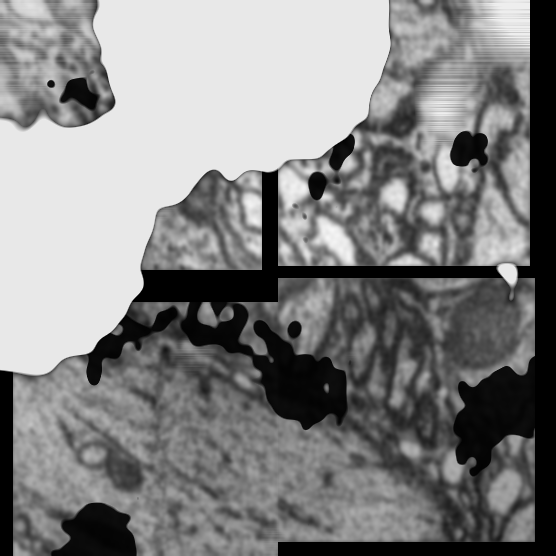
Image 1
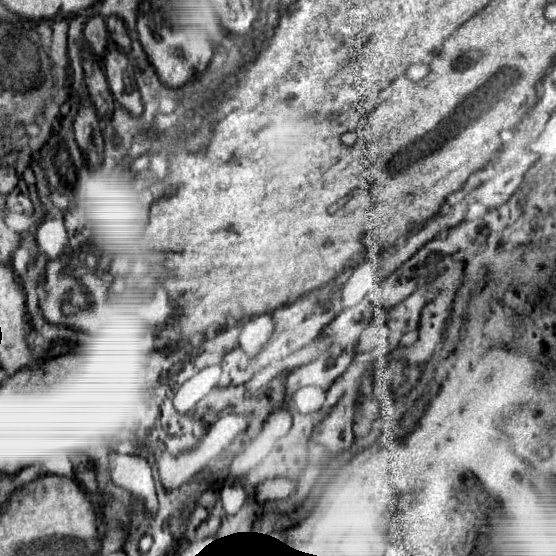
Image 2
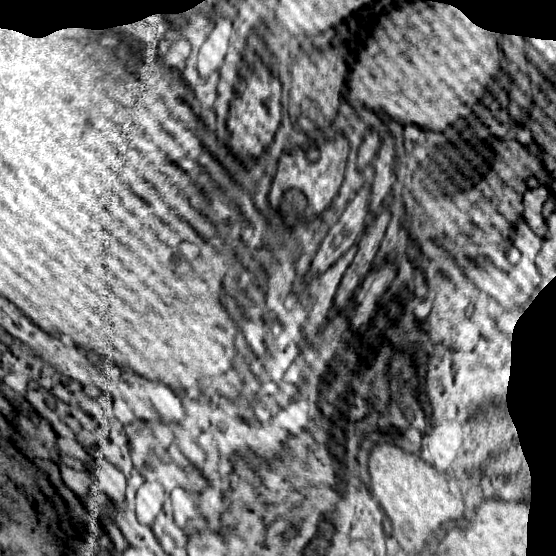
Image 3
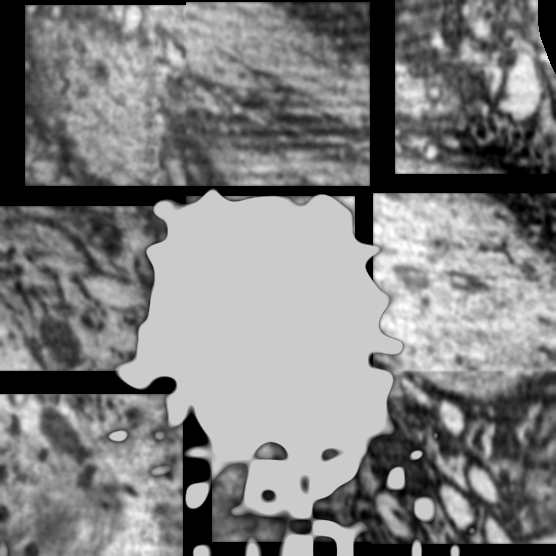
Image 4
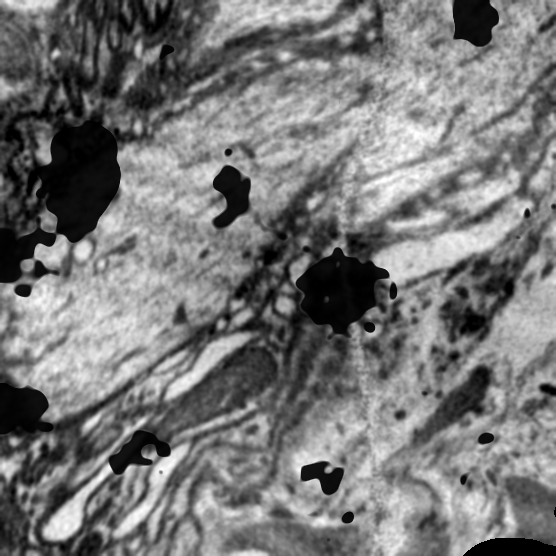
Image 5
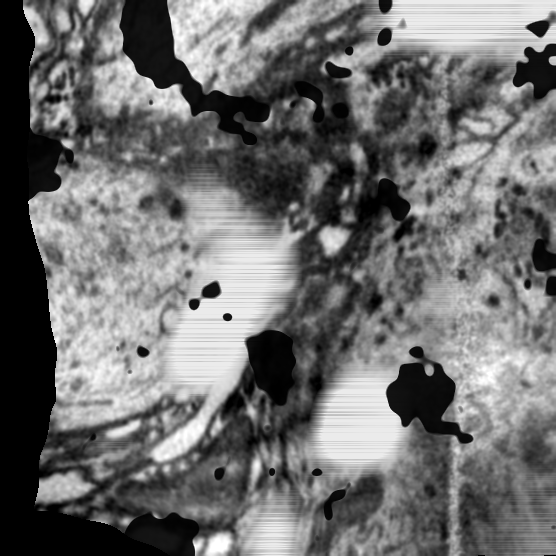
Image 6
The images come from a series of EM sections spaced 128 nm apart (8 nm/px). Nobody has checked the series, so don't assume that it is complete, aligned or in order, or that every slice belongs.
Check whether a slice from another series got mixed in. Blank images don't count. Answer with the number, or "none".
none

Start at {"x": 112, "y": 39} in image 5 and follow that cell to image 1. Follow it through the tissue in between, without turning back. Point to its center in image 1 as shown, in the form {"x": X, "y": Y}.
{"x": 365, "y": 339}

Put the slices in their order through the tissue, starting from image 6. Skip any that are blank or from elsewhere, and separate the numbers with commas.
6, 4, 5, 1, 2, 3

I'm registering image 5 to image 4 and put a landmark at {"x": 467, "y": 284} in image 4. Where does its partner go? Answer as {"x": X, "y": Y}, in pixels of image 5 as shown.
{"x": 57, "y": 282}

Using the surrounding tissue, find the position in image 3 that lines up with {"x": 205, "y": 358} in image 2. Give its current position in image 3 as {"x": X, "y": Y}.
{"x": 267, "y": 461}

